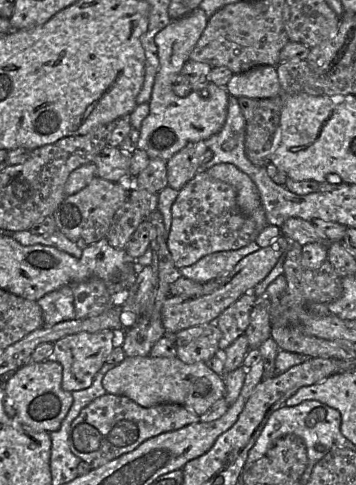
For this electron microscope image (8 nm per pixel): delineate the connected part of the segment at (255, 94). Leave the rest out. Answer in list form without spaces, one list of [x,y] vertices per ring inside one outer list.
[[[262,65],[246,72],[233,74],[226,85],[229,95],[253,99],[273,98],[281,91],[276,67]]]

